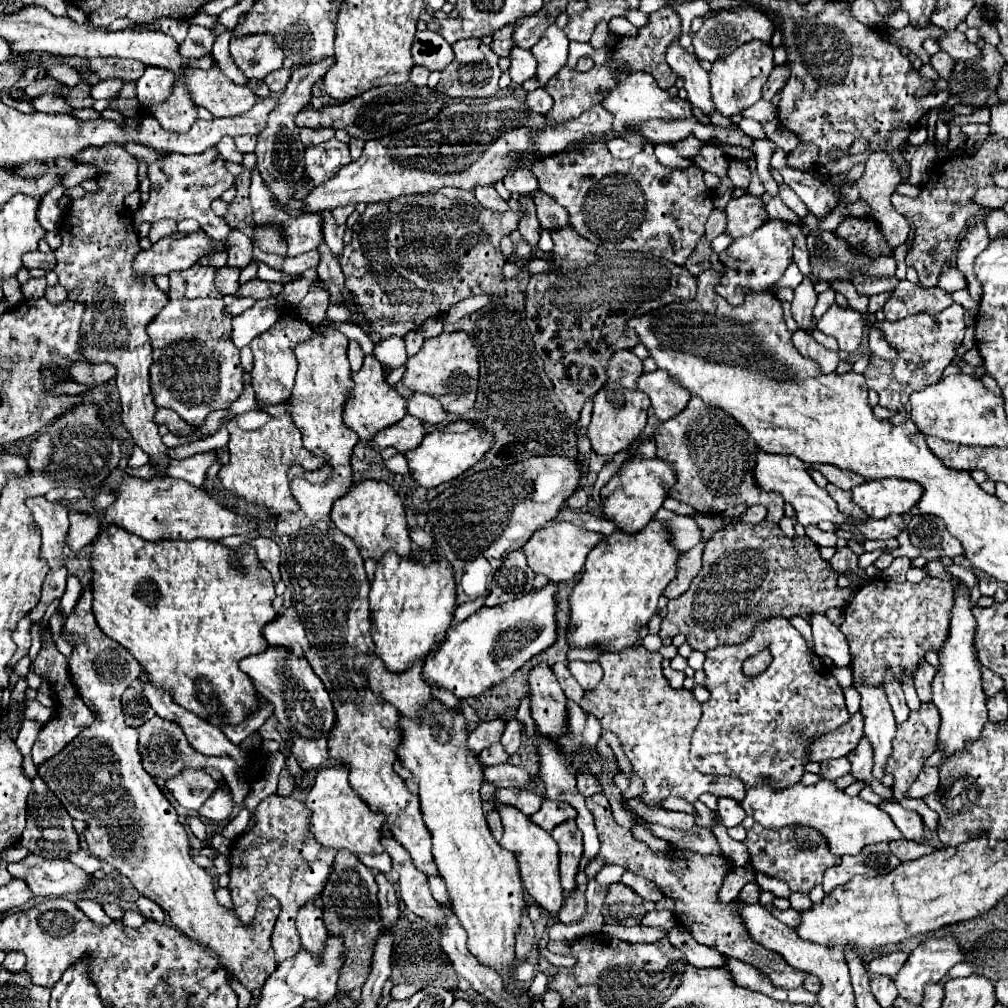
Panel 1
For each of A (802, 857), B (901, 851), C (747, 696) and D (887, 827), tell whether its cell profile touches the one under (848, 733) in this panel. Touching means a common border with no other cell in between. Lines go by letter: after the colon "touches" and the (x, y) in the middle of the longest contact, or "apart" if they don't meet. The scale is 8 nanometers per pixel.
A: apart
B: apart
C: touches (823, 735)
D: apart

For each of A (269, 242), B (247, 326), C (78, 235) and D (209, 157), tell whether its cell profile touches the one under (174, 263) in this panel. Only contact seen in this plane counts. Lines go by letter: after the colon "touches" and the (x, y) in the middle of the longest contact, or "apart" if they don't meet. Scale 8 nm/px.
A: apart
B: apart
C: touches (133, 271)
D: touches (203, 231)

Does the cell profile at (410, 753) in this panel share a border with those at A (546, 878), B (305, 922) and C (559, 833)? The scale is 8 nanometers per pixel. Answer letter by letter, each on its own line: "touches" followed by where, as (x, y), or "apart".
A: touches (516, 861)
B: apart
C: apart

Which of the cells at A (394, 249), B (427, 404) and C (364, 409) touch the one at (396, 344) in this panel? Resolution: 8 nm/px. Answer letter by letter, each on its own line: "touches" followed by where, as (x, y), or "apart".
A: touches (393, 335)
B: apart
C: touches (379, 361)

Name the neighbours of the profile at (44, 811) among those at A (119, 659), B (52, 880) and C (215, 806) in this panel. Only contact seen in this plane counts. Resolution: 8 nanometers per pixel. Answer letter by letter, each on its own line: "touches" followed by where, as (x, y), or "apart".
A: touches (55, 796)
B: touches (48, 857)
C: apart

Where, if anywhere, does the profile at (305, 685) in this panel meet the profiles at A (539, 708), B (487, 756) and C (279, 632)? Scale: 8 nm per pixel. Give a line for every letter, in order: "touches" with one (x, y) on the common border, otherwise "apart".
A: apart
B: apart
C: touches (288, 651)

